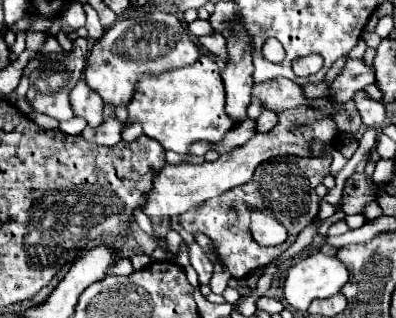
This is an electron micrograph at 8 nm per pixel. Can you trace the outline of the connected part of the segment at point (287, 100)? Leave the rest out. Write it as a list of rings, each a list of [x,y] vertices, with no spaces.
[[[284,77],[264,81],[254,85],[252,97],[258,97],[264,107],[274,109],[280,113],[278,125],[270,133],[258,133],[254,139],[250,139],[244,147],[234,149],[228,155],[222,155],[214,163],[204,163],[204,165],[164,165],[164,169],[156,175],[152,191],[144,195],[144,205],[142,211],[152,219],[152,217],[174,217],[176,213],[186,213],[192,207],[198,209],[204,205],[208,199],[218,197],[226,193],[232,187],[244,185],[246,181],[252,179],[256,167],[262,161],[268,161],[278,155],[298,155],[298,157],[308,157],[308,145],[312,137],[318,137],[326,143],[332,143],[342,133],[352,133],[356,135],[360,129],[360,113],[354,107],[354,101],[348,103],[336,103],[332,97],[328,99],[306,99],[302,95],[302,87],[296,85],[294,81],[288,81]]]

